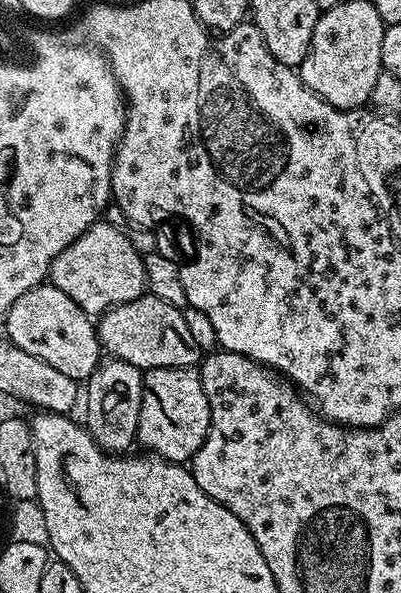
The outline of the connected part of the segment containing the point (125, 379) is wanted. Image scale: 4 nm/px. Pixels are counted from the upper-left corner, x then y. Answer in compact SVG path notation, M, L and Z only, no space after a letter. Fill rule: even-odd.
M110 357L104 358L99 368L85 380L85 426L93 441L108 455L122 455L136 446L139 437L139 418L143 400L143 371Z

